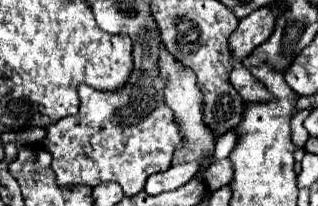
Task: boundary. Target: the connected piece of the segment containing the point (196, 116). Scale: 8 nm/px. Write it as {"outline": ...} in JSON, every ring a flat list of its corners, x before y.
{"outline":[[161,45,161,57,159,57,159,67,161,67,161,75,165,77,167,81,167,87,165,87,165,101,167,105,173,109,175,113,175,121,179,125,179,131,181,131,181,147,175,149,175,163,177,161,199,161,203,159,203,155,211,153,213,151,213,145,215,145,215,139,211,135,211,131,205,127,203,123,203,95,201,91,197,89,195,85,195,75,181,67,175,59,171,59,171,55,165,51,165,47]]}

